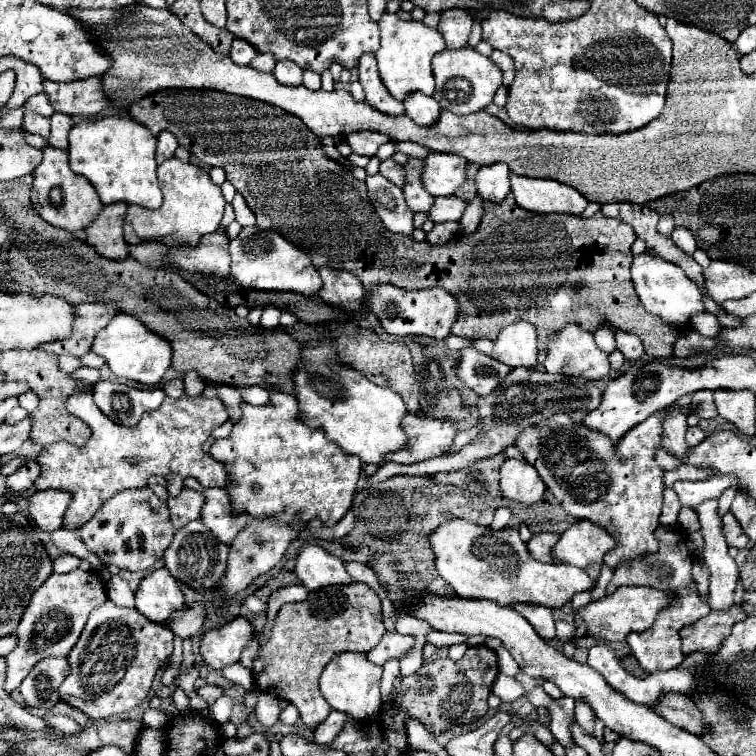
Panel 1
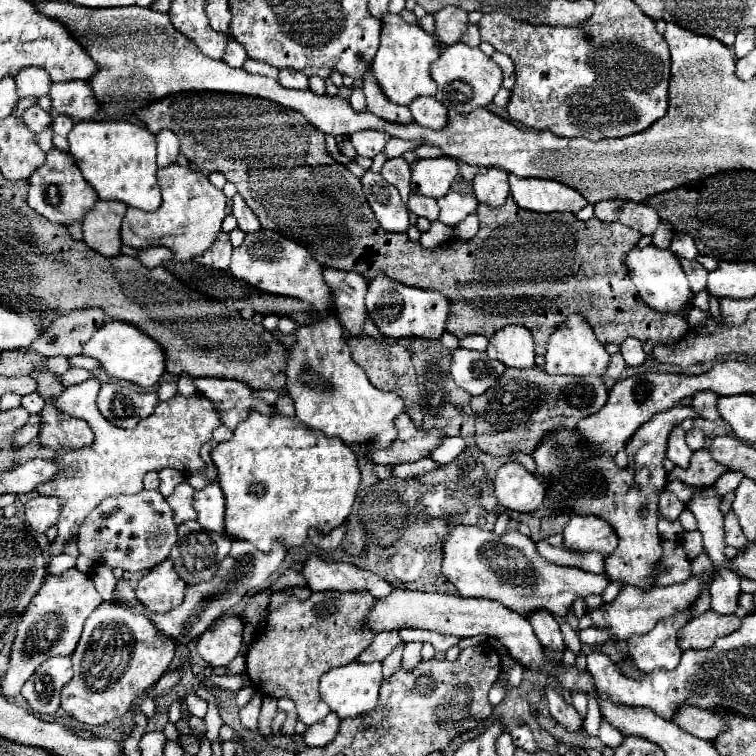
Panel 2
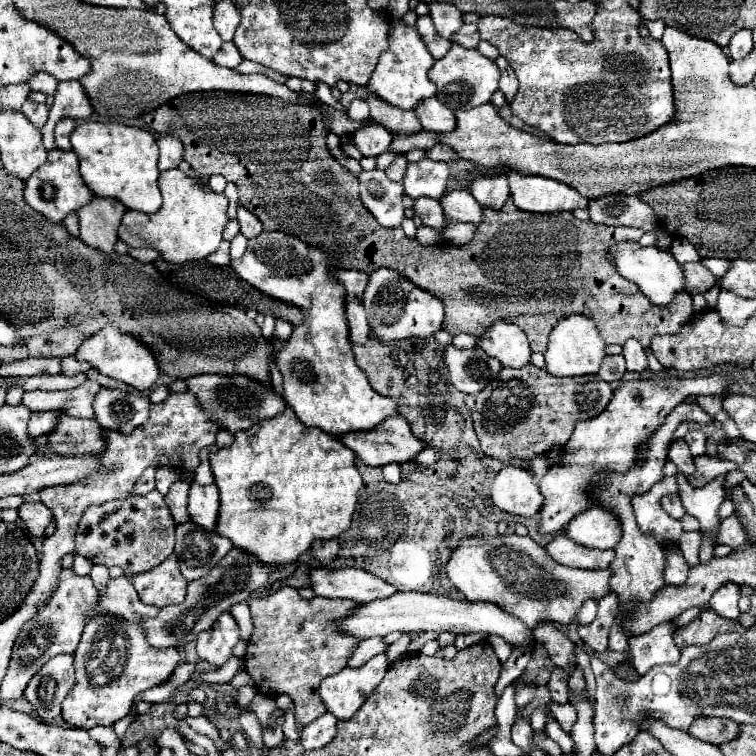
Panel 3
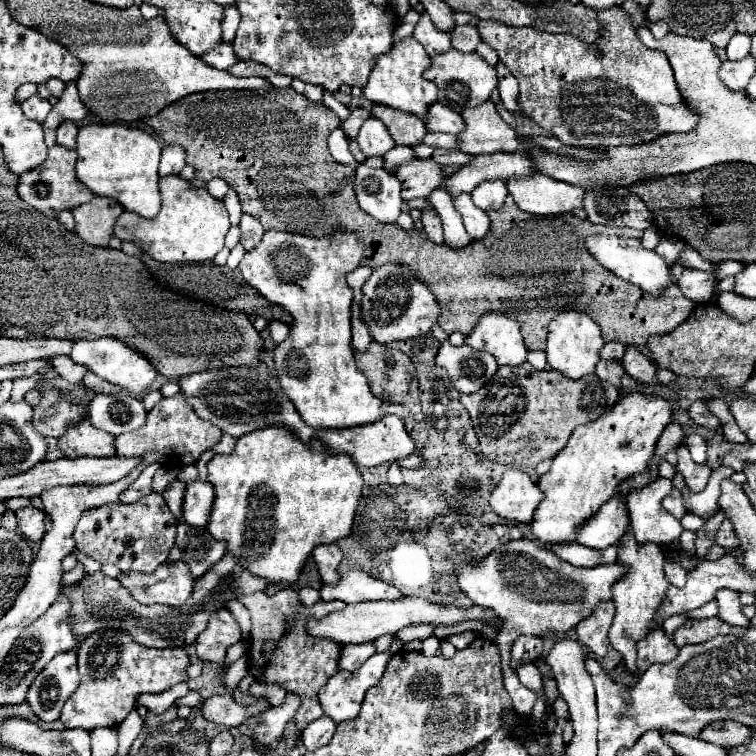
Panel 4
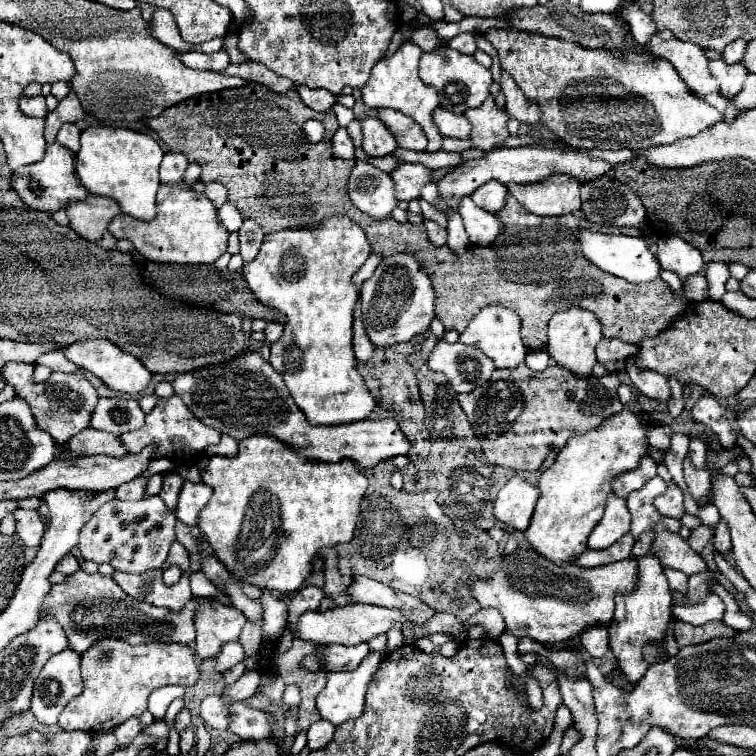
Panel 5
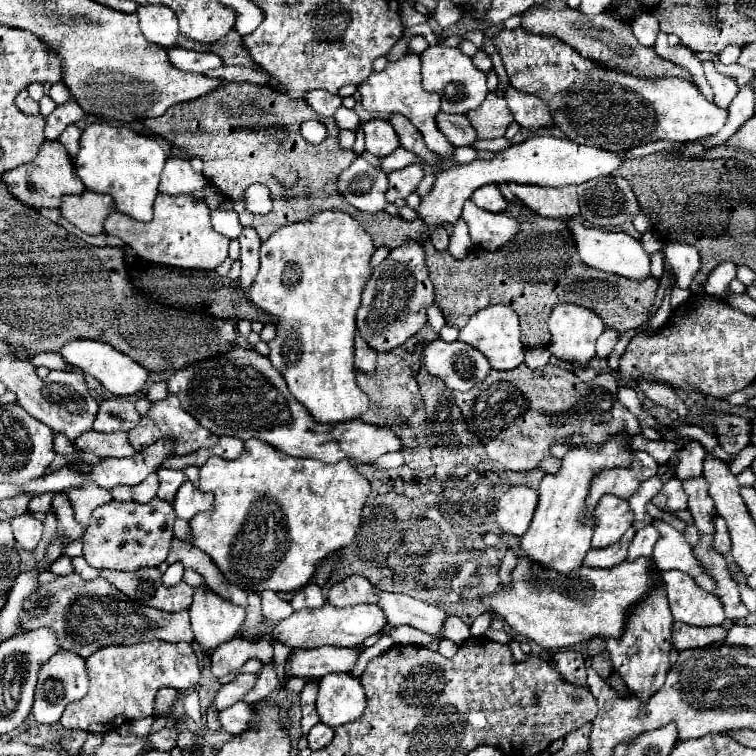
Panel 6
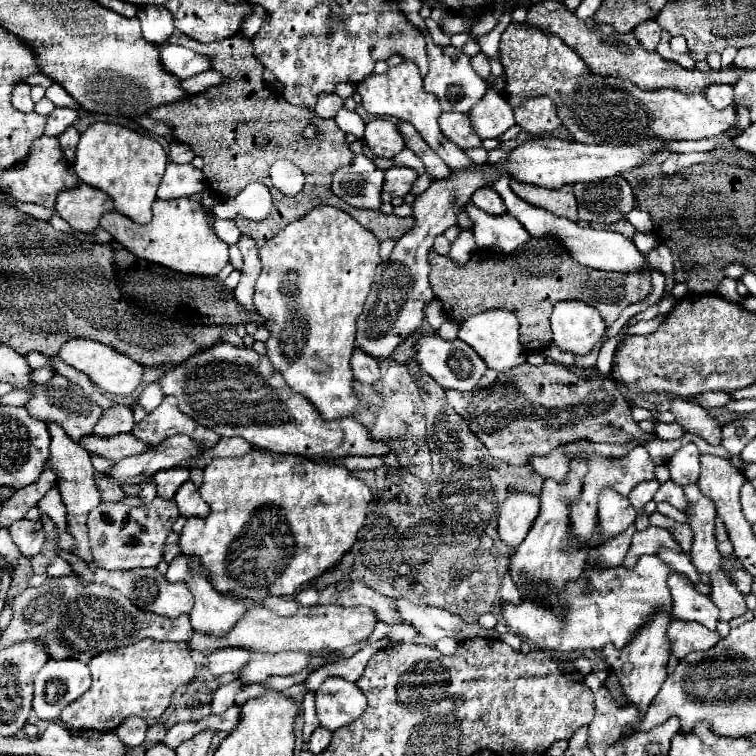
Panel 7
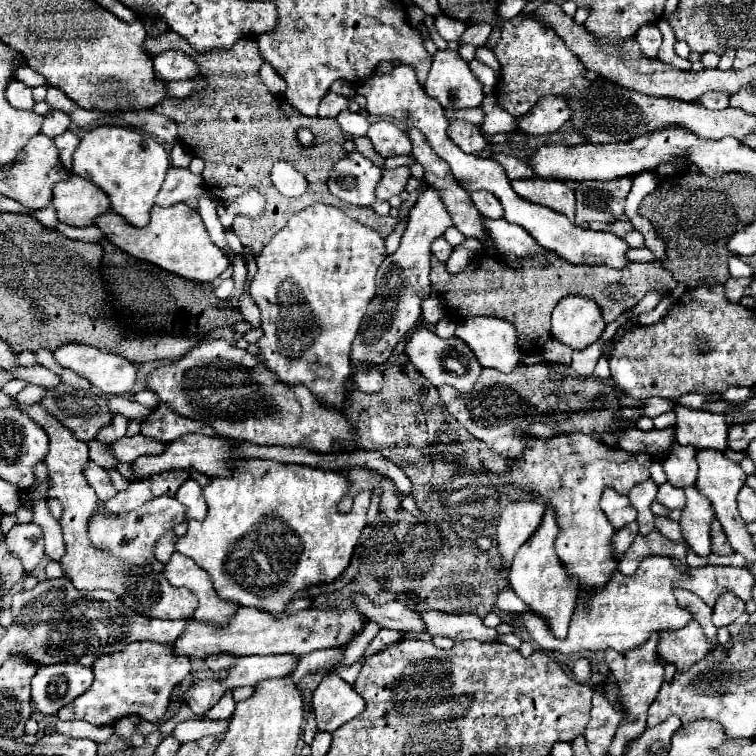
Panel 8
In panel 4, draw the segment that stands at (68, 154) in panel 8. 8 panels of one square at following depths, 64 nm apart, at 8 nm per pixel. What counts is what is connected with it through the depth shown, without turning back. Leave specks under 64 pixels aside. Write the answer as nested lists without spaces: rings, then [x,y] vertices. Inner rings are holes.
[[[62,122],[58,126],[58,144],[66,148],[76,148],[76,134],[78,126],[74,122]]]

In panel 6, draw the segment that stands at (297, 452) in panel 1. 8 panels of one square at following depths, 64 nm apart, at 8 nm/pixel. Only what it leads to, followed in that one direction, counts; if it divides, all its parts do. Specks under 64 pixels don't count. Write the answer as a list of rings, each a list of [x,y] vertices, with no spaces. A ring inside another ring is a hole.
[[[254,438],[246,442],[246,448],[244,448],[244,454],[236,460],[224,460],[224,458],[210,458],[202,468],[200,468],[200,486],[198,490],[202,492],[210,492],[214,494],[214,504],[212,504],[212,510],[208,512],[202,512],[198,516],[194,516],[188,524],[190,524],[190,532],[192,532],[192,546],[200,548],[204,554],[208,554],[212,558],[212,562],[216,564],[216,568],[222,572],[224,580],[246,590],[246,592],[264,592],[264,590],[274,590],[274,592],[296,592],[300,590],[302,586],[306,586],[306,582],[314,576],[316,572],[316,566],[320,560],[328,558],[332,552],[340,550],[340,548],[346,548],[354,542],[354,534],[356,534],[356,528],[360,526],[360,520],[362,520],[362,508],[364,508],[364,502],[370,494],[370,482],[352,466],[352,462],[348,460],[342,460],[336,464],[324,464],[318,460],[297,458],[288,456],[264,442],[256,442]]]

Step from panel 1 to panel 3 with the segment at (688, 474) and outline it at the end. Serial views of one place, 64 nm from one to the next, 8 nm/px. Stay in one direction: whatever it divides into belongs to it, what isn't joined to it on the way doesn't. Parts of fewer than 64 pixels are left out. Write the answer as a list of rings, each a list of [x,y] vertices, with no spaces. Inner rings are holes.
[[[710,456],[696,458],[694,464],[696,464],[696,474],[694,476],[688,476],[688,482],[692,486],[704,486],[710,480],[714,480],[716,474],[720,476],[720,474],[726,474],[726,472],[732,472],[738,468],[730,460],[718,460],[718,458],[710,458]]]

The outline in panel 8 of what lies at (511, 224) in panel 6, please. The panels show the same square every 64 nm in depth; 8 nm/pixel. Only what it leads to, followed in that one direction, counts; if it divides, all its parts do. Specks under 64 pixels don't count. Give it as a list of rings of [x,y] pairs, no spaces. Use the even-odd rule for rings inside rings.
[[[484,218],[484,226],[488,228],[490,240],[500,254],[536,256],[536,254],[544,252],[544,248],[538,246],[538,242],[534,242],[534,238],[522,226],[510,224],[504,218],[500,218],[500,220]]]

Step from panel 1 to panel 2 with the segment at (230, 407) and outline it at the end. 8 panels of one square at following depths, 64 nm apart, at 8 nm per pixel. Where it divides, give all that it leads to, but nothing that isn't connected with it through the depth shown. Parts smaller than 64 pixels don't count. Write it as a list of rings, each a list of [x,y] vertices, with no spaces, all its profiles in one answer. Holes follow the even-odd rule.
[[[194,378],[194,386],[204,398],[214,402],[214,408],[218,410],[222,424],[228,426],[230,430],[234,430],[240,422],[244,422],[250,412],[262,414],[274,412],[274,404],[256,398],[254,390],[238,380]]]

